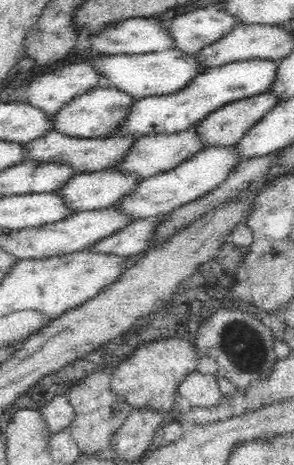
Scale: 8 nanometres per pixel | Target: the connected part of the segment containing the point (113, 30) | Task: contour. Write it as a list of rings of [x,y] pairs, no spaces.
[[[155,17],[127,19],[90,39],[94,53],[103,55],[157,53],[177,45],[170,26],[160,25]]]

